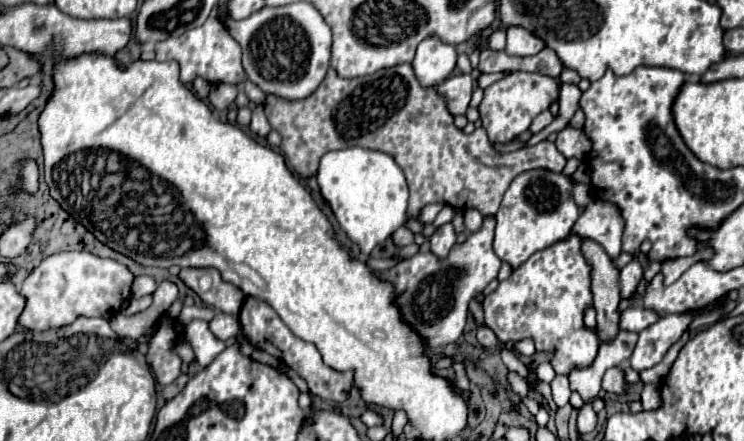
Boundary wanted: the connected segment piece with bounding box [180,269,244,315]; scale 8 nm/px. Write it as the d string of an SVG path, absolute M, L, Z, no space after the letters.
M182 269L180 279L206 303L222 313L238 315L244 293L226 281L222 281L216 269Z

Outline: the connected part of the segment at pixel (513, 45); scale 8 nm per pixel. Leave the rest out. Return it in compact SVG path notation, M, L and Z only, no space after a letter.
M512 25L508 29L508 43L506 43L506 53L508 55L536 55L544 49L544 41L540 37L534 37L528 29L522 29L522 25Z

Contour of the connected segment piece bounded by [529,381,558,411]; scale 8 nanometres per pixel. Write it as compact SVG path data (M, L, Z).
M538 381L538 385L534 389L529 389L530 392L535 392L535 390L540 391L543 398L546 399L550 409L552 409L553 411L557 411L558 407L553 400L551 388L548 383Z

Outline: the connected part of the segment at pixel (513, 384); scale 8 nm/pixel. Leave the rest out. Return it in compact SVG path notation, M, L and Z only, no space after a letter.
M508 371L508 385L510 389L520 397L520 399L526 399L528 397L528 383L522 375L518 375L516 371Z

